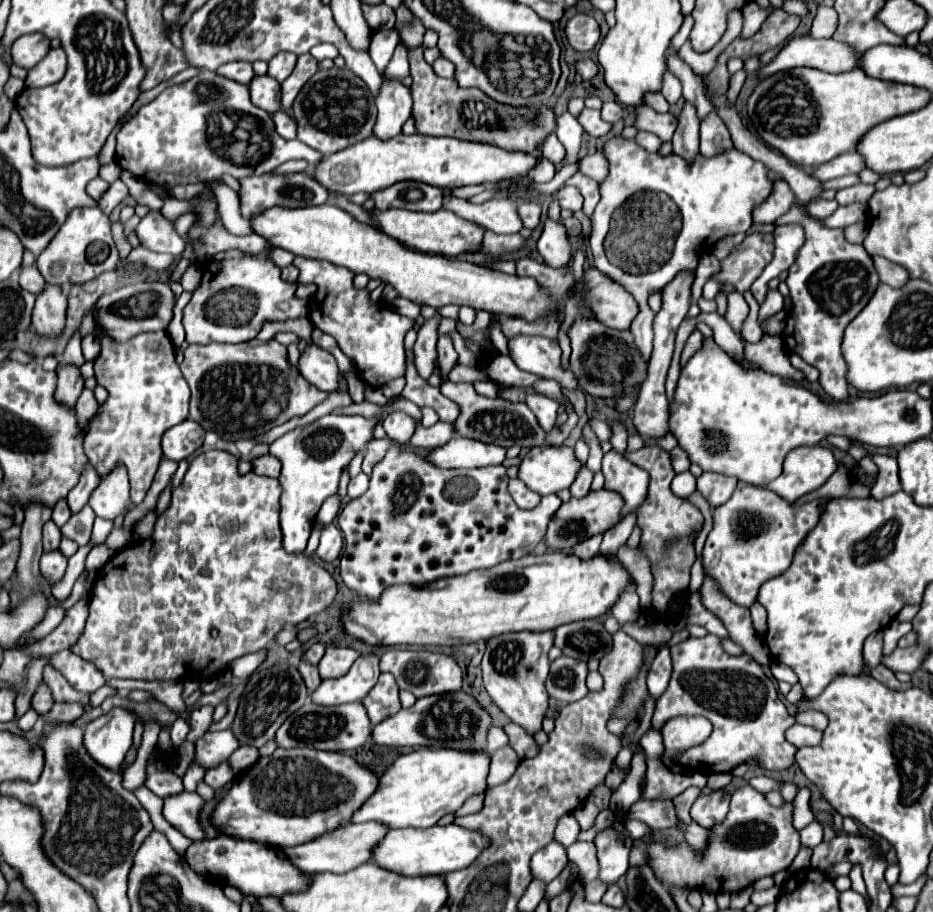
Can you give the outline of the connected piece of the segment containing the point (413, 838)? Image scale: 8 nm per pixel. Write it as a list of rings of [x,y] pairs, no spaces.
[[[450,823],[444,827],[434,825],[430,829],[392,829],[388,831],[380,847],[376,847],[372,859],[384,869],[390,869],[408,877],[440,875],[440,873],[450,873],[450,871],[470,867],[478,859],[478,855],[490,845],[492,845],[492,839],[482,831],[466,829],[456,823]]]

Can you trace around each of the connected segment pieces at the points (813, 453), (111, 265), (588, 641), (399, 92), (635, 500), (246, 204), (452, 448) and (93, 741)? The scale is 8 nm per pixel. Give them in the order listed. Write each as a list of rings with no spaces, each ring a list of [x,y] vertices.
[[[798,447],[788,453],[782,475],[770,481],[768,489],[792,503],[824,485],[836,467],[838,463],[828,447]]]
[[[86,207],[86,209],[74,209],[66,223],[60,227],[60,231],[54,235],[54,239],[50,241],[50,245],[38,255],[38,261],[36,261],[36,267],[38,271],[42,273],[42,277],[46,279],[46,283],[50,285],[62,285],[66,281],[72,281],[72,283],[84,283],[84,279],[92,279],[92,277],[98,277],[100,273],[94,271],[92,273],[92,265],[88,265],[86,261],[86,247],[92,243],[92,241],[104,241],[106,245],[110,245],[110,257],[100,263],[100,273],[106,273],[106,271],[116,271],[122,263],[122,259],[118,257],[118,251],[114,247],[114,241],[112,241],[112,231],[110,231],[110,219],[100,211],[100,207]]]
[[[596,619],[576,621],[576,623],[568,623],[568,625],[554,629],[554,645],[560,647],[562,655],[566,655],[566,657],[574,657],[580,661],[588,661],[590,657],[602,659],[612,649],[612,633],[608,633],[604,629],[602,621],[596,621]]]
[[[384,81],[382,91],[376,97],[378,121],[374,125],[374,135],[378,139],[392,139],[402,133],[402,125],[410,117],[412,97],[408,87],[400,81]]]
[[[610,449],[602,461],[602,473],[606,477],[604,487],[624,497],[626,505],[622,515],[636,509],[644,501],[648,493],[648,471],[624,459],[624,453]]]
[[[306,171],[302,173],[264,173],[264,175],[248,175],[244,179],[238,179],[240,183],[240,213],[244,219],[252,219],[256,213],[264,213],[270,207],[288,207],[288,209],[296,209],[296,207],[310,207],[310,205],[324,205],[328,201],[328,191],[316,181],[312,179]]]
[[[454,437],[446,445],[436,447],[428,459],[436,463],[438,467],[452,469],[452,467],[490,467],[490,465],[502,465],[506,459],[506,449],[498,445],[486,445],[474,439],[460,439]]]
[[[112,709],[86,725],[84,749],[102,767],[118,771],[132,747],[134,715],[124,709]]]

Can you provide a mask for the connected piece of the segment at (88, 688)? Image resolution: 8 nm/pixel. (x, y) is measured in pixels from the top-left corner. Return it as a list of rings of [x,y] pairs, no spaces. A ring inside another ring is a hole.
[[[68,649],[62,653],[58,651],[58,653],[50,655],[48,665],[52,665],[56,671],[60,671],[76,691],[82,691],[88,695],[92,695],[96,689],[100,689],[106,683],[104,675],[100,675],[100,671],[96,671],[94,663],[88,663],[88,661],[80,659],[78,655],[72,655],[72,651],[68,651]]]

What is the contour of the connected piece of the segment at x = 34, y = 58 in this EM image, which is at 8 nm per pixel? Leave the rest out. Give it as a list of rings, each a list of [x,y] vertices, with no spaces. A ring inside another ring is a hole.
[[[28,33],[12,43],[10,55],[16,65],[24,69],[32,69],[40,59],[44,59],[48,49],[50,49],[50,41],[42,33]]]

